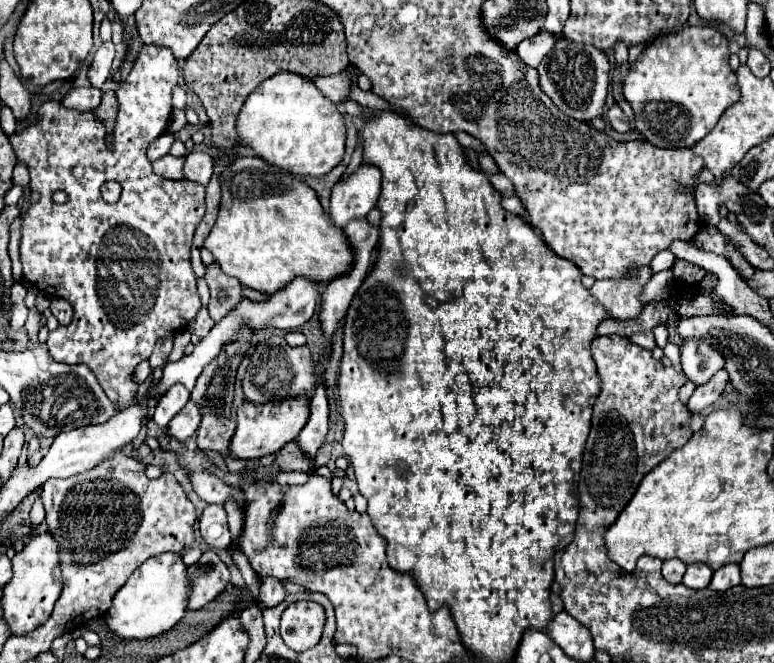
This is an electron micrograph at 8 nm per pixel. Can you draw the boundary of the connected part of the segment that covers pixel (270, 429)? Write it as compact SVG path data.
M298 396L282 402L268 402L264 406L244 402L238 408L236 416L238 416L238 428L230 440L228 452L236 460L256 460L268 454L276 454L286 442L298 436L298 432L308 420L308 396Z

